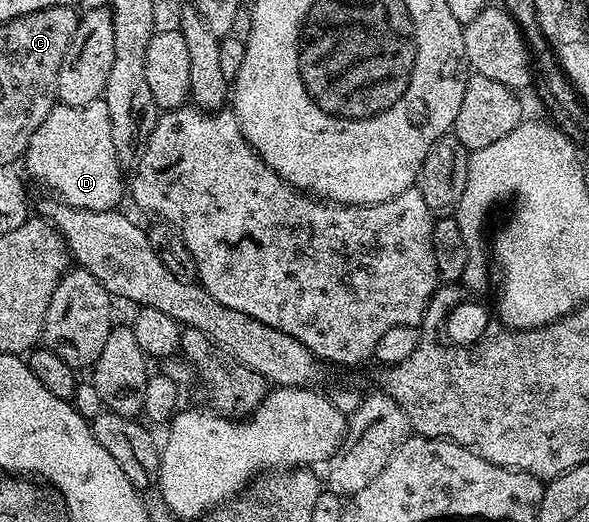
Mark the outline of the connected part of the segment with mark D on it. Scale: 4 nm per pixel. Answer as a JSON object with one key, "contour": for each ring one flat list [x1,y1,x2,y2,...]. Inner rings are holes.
{"contour":[[102,98,83,106,55,104,44,116,44,124,32,132,25,162,25,173,47,186,66,206,104,212,115,209,122,194,124,198,124,167,112,144,112,120,108,120,108,104]]}

